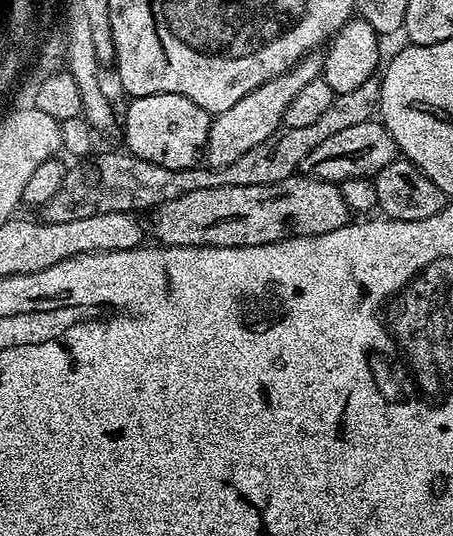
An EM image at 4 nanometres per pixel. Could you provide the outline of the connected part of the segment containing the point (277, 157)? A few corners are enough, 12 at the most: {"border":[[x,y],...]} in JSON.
{"border":[[381,78],[334,95],[226,168],[171,170],[128,150],[66,171],[48,222],[141,214],[191,190],[267,186],[331,134],[374,119]]}

